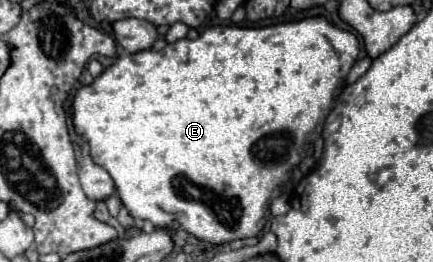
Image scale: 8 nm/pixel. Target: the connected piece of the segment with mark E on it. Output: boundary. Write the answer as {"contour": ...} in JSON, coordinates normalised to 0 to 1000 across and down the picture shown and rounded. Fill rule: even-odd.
{"contour":[[[723,61],[723,69],[700,69],[686,84],[654,84],[654,92],[607,99],[607,107],[492,99],[492,107],[478,107],[455,153],[423,145],[400,168],[386,168],[372,198],[330,191],[330,198],[279,214],[229,298],[219,298],[210,328],[182,336],[169,382],[169,473],[178,511],[206,534],[215,611],[252,656],[284,786],[298,802],[307,832],[344,840],[363,870],[427,878],[469,924],[515,939],[515,931],[529,931],[533,916],[584,908],[607,878],[607,863],[626,832],[621,786],[630,756],[630,718],[640,718],[640,748],[654,740],[654,718],[672,687],[677,641],[691,634],[691,618],[700,611],[709,557],[741,519],[751,450],[760,420],[769,412],[774,374],[792,344],[797,298],[811,252],[820,244],[824,206],[829,206],[829,153],[820,145],[820,130],[769,99],[746,61]]]}

